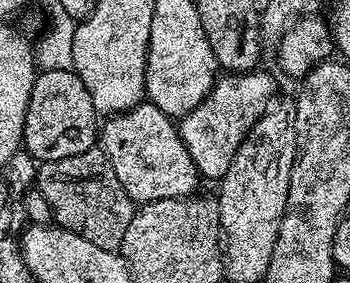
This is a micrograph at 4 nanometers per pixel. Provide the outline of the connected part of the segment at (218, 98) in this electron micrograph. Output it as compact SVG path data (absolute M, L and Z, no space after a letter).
M261 72L225 73L218 76L203 103L199 103L195 111L180 118L181 138L202 178L210 177L213 183L217 183L227 175L227 167L231 167L243 139L263 115L267 103L278 96L276 79L269 73Z

